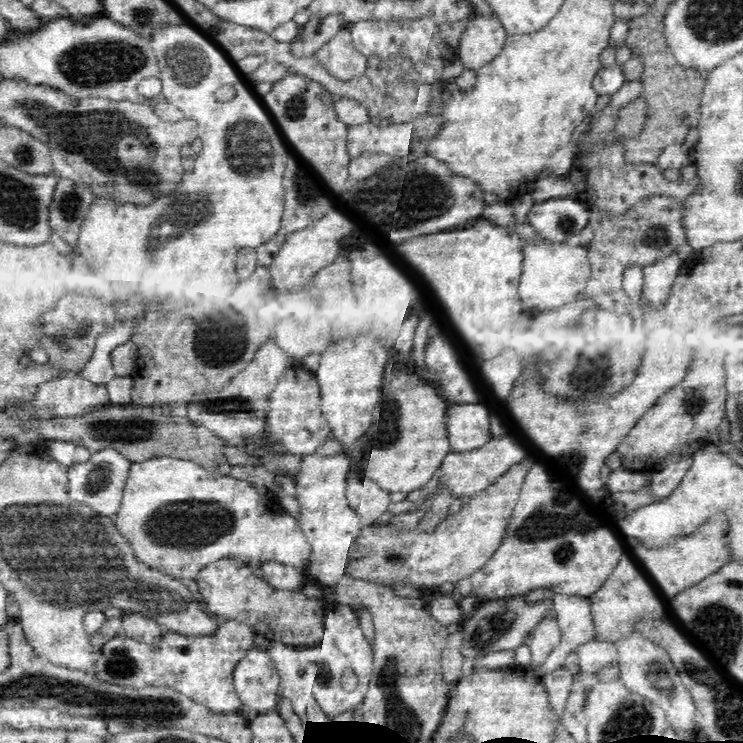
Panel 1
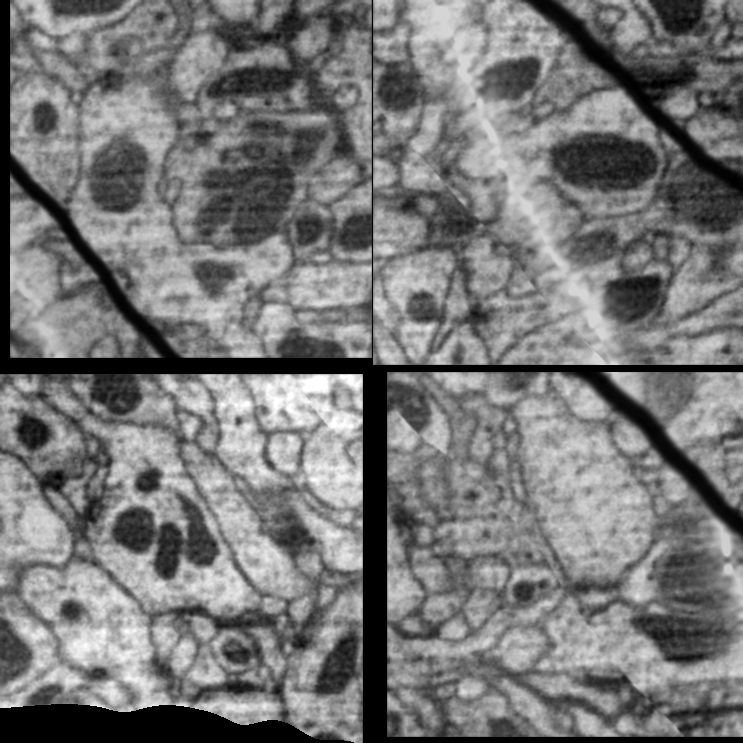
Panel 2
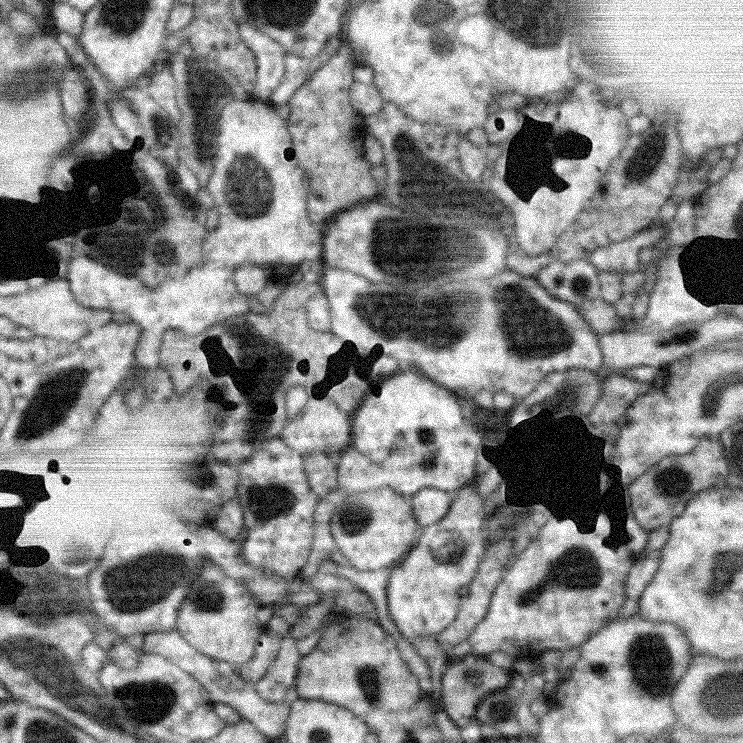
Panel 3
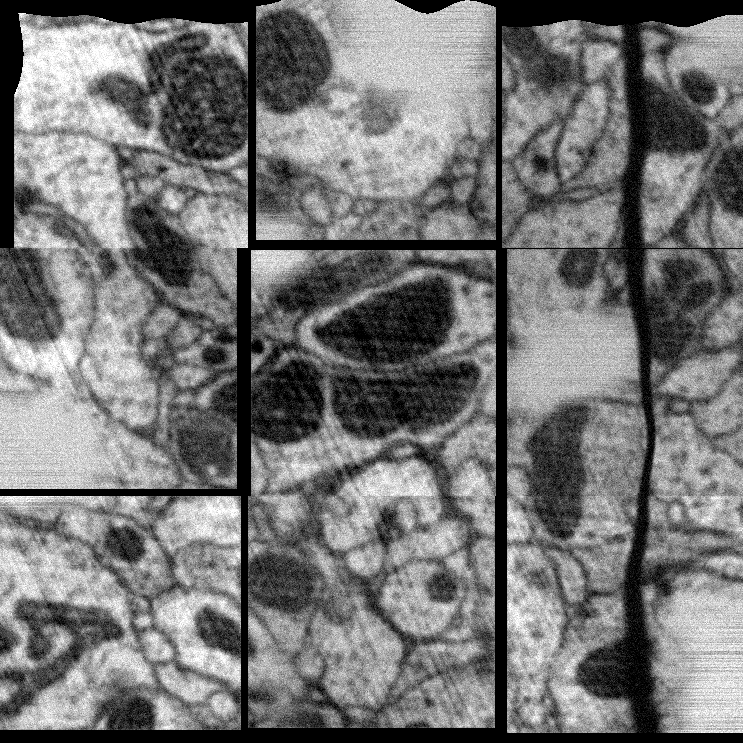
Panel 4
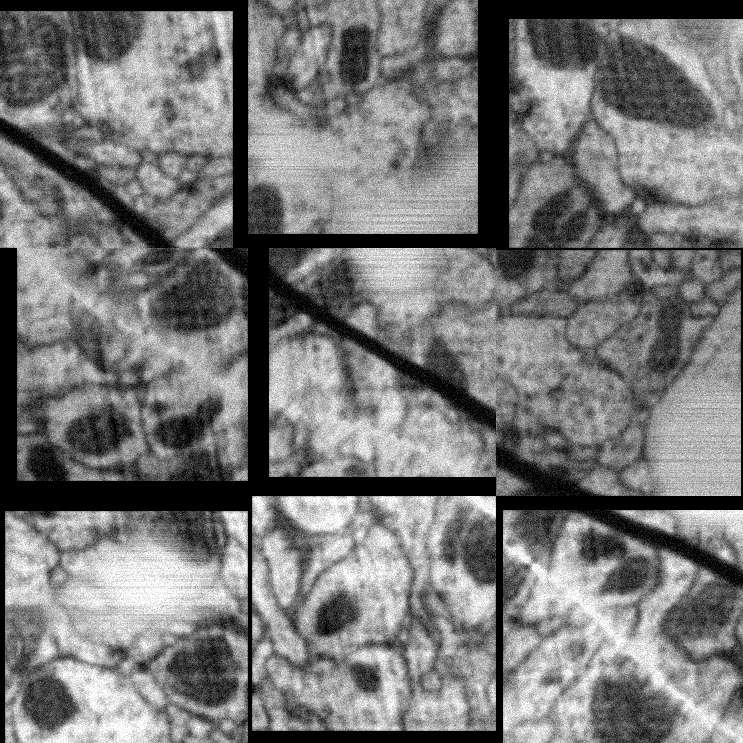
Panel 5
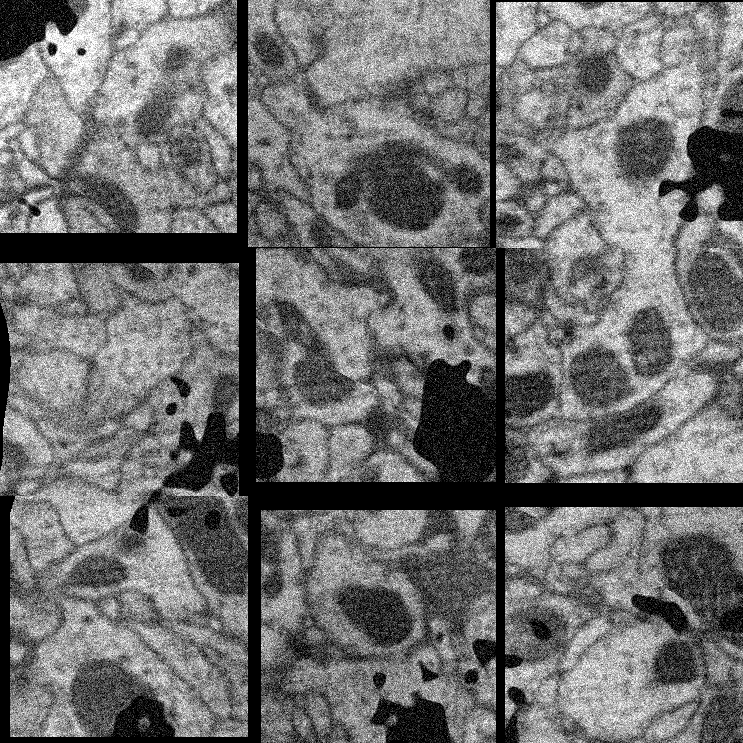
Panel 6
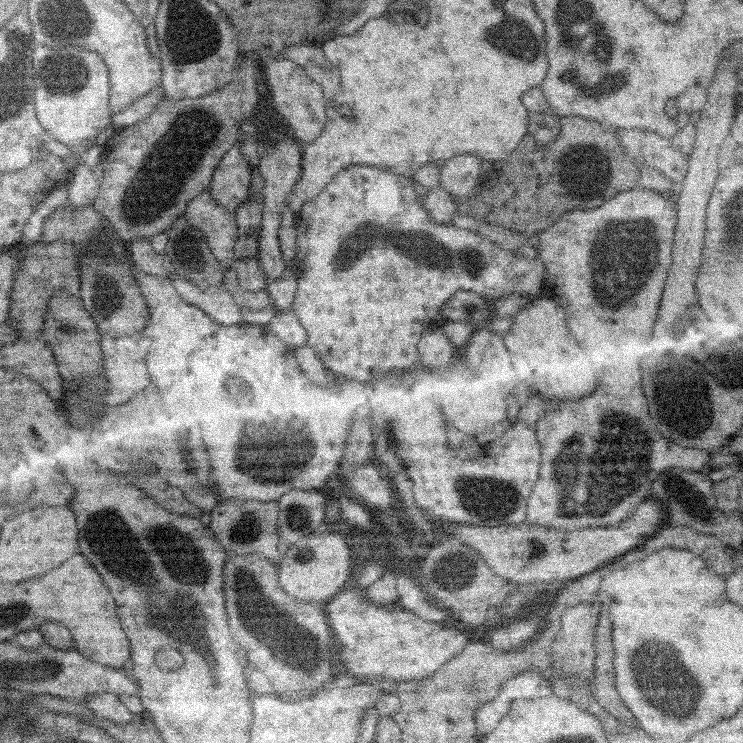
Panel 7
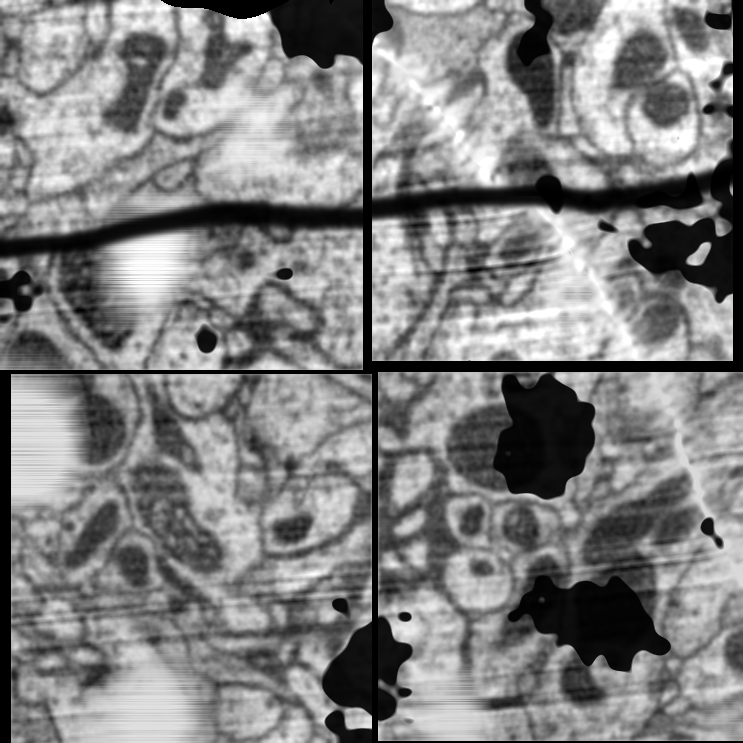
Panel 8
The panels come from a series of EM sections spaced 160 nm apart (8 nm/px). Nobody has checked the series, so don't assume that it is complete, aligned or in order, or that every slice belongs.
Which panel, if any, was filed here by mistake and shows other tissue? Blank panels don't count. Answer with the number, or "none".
none

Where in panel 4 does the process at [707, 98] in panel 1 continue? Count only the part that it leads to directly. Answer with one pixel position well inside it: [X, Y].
[37, 298]

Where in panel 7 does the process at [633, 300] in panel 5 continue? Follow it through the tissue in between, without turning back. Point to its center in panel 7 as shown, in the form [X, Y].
[33, 359]

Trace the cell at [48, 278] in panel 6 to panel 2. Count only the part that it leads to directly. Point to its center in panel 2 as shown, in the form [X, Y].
[114, 220]

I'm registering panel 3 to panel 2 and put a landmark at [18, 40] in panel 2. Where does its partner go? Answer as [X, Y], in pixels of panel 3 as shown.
[341, 51]

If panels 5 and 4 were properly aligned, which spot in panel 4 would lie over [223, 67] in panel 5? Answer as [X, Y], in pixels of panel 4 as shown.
[402, 123]

